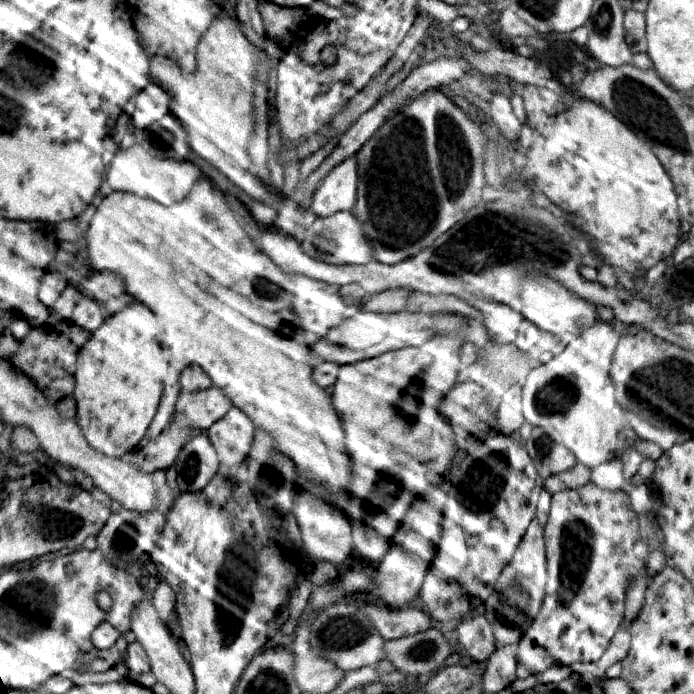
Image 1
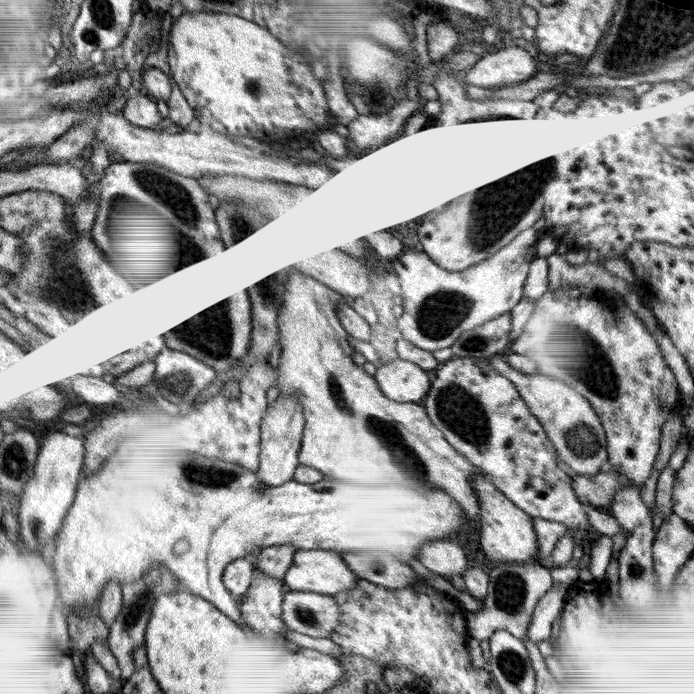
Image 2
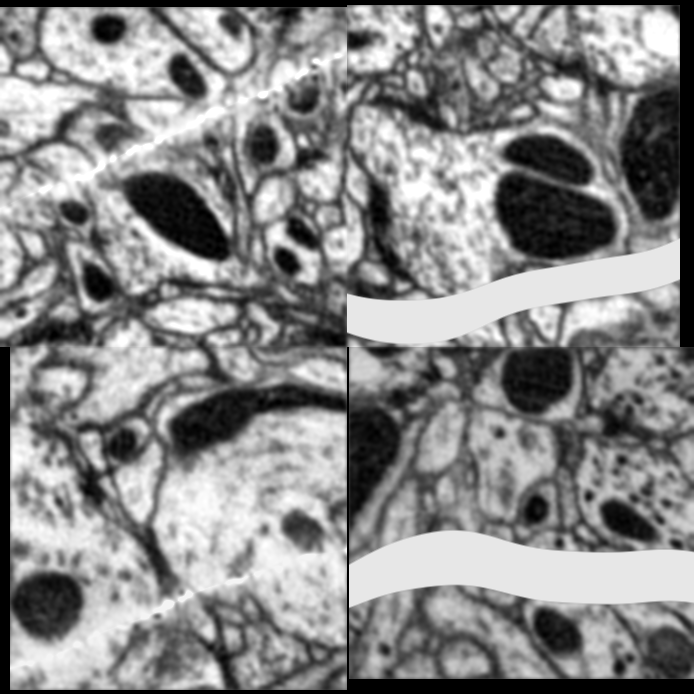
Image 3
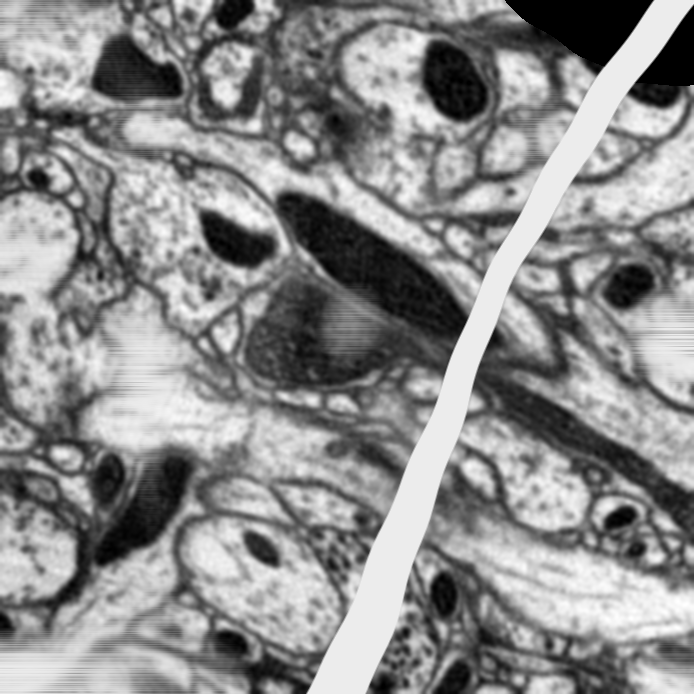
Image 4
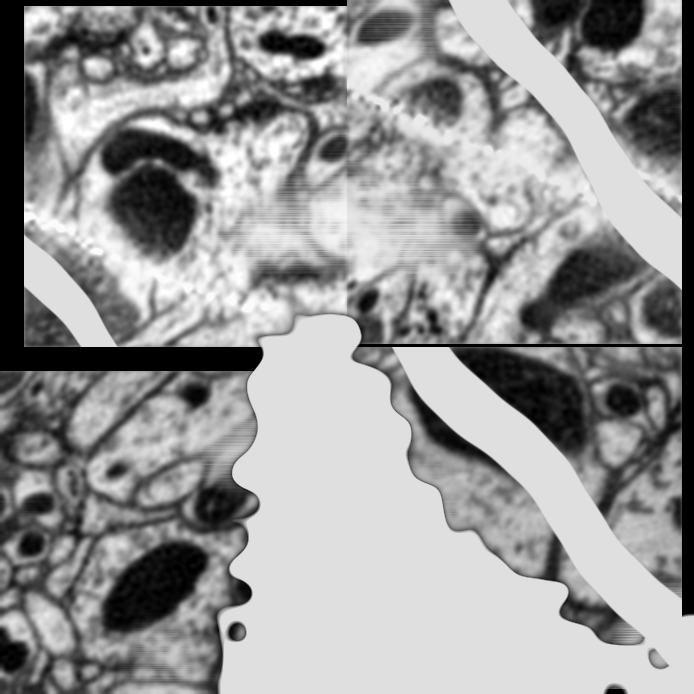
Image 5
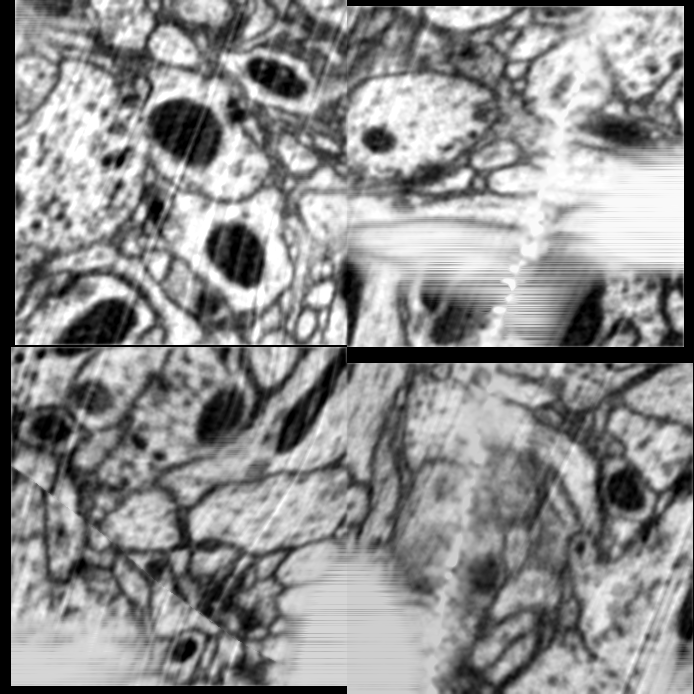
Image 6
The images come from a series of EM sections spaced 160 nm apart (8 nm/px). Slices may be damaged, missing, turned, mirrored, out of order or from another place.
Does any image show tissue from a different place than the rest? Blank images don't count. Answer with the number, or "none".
none

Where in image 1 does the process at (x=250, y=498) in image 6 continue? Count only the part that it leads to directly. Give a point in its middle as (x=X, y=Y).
(x=208, y=287)

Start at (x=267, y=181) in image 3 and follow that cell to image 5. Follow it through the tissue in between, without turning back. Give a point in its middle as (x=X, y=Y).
(x=54, y=629)

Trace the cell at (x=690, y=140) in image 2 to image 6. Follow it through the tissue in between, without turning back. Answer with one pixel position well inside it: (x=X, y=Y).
(x=24, y=84)

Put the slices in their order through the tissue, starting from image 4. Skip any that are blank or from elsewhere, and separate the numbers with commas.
4, 5, 3, 1, 2, 6

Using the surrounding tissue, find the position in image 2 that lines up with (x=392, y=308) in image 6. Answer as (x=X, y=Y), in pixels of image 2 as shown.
(x=269, y=316)

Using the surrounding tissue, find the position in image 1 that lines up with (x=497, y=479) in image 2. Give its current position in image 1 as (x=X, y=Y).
(x=434, y=558)

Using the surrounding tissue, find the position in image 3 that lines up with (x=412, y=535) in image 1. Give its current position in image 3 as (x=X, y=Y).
(x=221, y=46)

